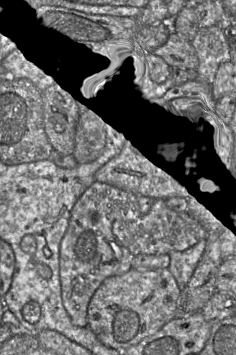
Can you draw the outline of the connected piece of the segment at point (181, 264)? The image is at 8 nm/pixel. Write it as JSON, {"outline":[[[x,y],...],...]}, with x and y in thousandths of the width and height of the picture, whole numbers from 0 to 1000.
{"outline":[[[873,670],[780,707],[729,707],[716,713],[725,735],[712,758],[771,814],[792,806],[814,783],[877,687],[881,676]]]}

